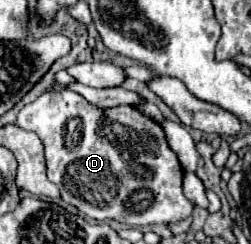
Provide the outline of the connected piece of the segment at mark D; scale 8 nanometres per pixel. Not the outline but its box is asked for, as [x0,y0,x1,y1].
[16,90,194,226]

